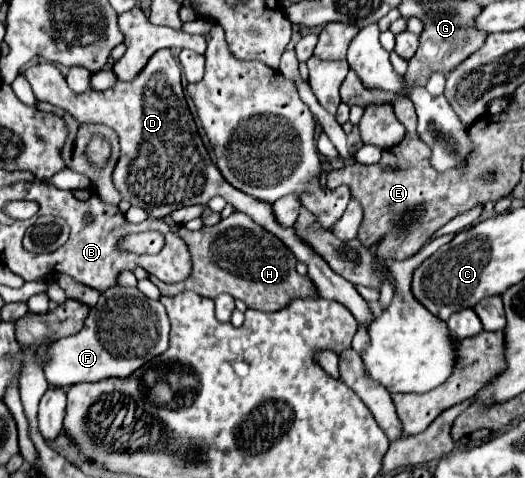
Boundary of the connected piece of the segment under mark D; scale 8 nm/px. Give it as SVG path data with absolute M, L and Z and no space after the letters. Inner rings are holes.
M157 50L147 62L145 70L133 82L117 82L115 88L103 92L85 92L85 94L71 92L65 82L65 76L59 72L59 68L55 68L49 62L35 64L21 74L31 84L37 100L63 108L79 124L99 122L117 132L121 154L115 164L111 180L121 198L127 200L131 206L143 208L149 214L149 218L151 216L161 218L169 216L179 208L193 204L207 204L213 196L223 196L235 210L251 216L253 222L263 226L267 232L275 234L295 254L297 260L307 264L309 278L317 286L321 298L343 304L359 324L369 328L375 316L369 304L359 296L355 286L343 280L339 274L331 272L325 260L319 260L319 256L315 256L315 252L311 252L307 244L299 244L291 228L279 228L279 224L275 224L275 218L271 216L271 204L261 204L259 200L251 200L251 196L243 196L243 192L231 188L231 184L223 180L223 176L211 162L201 142L201 136L195 130L193 116L183 98L181 66L177 64L177 60L171 56L169 50Z

